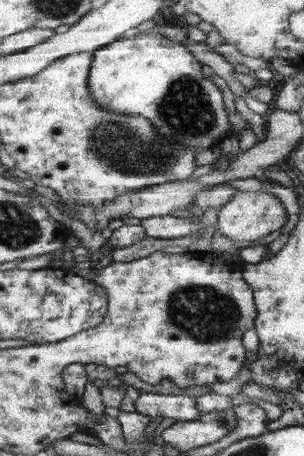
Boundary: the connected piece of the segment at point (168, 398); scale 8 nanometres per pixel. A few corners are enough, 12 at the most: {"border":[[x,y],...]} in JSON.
{"border":[[140,393],[138,418],[195,421],[204,412],[196,396]]}

